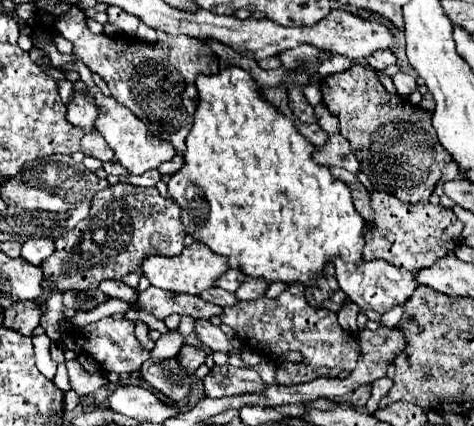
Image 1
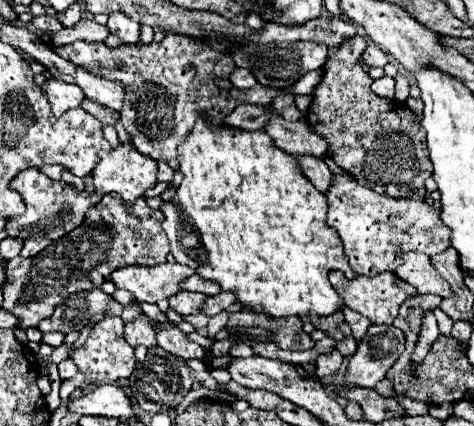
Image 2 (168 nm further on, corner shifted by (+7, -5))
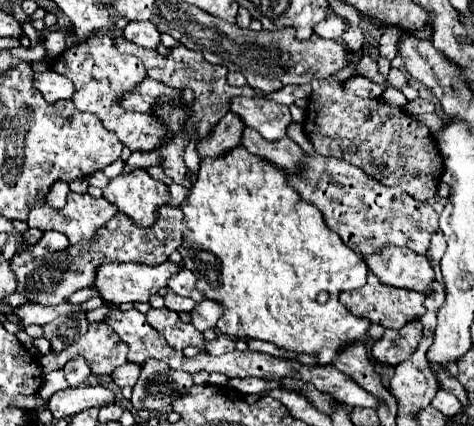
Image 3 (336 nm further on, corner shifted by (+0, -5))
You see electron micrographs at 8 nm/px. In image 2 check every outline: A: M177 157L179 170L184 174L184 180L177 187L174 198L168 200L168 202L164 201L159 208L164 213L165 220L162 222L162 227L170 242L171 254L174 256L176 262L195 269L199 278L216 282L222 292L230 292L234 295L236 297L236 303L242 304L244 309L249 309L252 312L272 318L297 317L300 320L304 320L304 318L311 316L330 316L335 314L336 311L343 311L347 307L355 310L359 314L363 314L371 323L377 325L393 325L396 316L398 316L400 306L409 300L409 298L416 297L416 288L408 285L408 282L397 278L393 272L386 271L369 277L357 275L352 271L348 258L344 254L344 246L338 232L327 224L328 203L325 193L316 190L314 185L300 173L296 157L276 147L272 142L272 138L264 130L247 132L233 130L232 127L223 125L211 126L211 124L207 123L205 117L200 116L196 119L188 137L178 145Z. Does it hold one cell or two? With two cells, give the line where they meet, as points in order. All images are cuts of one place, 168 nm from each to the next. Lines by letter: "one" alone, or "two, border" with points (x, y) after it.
A: two, border (357, 275), (349, 278), (338, 269), (333, 269), (328, 274), (329, 283), (345, 306)

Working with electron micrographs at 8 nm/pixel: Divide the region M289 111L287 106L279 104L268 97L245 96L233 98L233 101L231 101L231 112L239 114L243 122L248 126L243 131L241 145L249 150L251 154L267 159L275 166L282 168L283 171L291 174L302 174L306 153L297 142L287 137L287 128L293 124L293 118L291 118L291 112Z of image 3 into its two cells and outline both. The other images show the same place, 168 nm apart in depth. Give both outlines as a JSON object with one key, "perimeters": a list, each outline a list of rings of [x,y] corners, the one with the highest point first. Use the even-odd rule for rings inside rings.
{"perimeters":[[[[236,97],[231,101],[231,112],[239,114],[243,122],[248,128],[255,129],[261,137],[270,142],[281,140],[288,135],[289,126],[293,124],[293,118],[291,118],[291,112],[289,108],[283,104],[279,104],[268,97]]],[[[247,128],[243,131],[241,145],[251,154],[267,159],[275,166],[282,168],[283,171],[291,174],[302,174],[304,172],[303,161],[305,161],[306,153],[297,142],[289,137],[270,142],[261,137],[257,130]]]]}

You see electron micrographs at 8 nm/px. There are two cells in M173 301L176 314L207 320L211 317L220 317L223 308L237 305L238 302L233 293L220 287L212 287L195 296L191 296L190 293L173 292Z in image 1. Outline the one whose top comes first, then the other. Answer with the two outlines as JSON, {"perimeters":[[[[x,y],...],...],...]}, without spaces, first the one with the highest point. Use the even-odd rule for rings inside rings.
{"perimeters":[[[[212,287],[211,289],[207,289],[207,291],[202,291],[198,296],[203,298],[204,301],[208,301],[224,308],[237,305],[238,302],[233,293],[220,289],[220,287]]],[[[173,292],[173,301],[175,301],[175,313],[178,315],[191,316],[198,319],[211,319],[211,317],[220,317],[223,313],[223,308],[219,305],[214,305],[198,295],[191,296],[190,293],[175,293]]]]}

